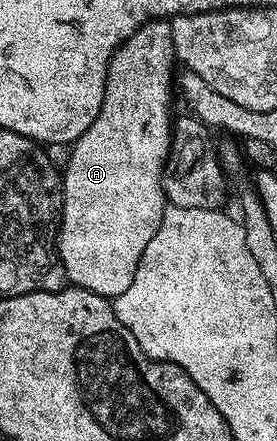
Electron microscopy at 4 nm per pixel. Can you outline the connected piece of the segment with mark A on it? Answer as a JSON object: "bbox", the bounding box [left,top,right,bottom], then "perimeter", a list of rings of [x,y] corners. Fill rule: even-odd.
{"bbox":[57,18,177,300],"perimeter":[[[155,18],[151,22],[144,22],[113,53],[113,58],[109,62],[107,80],[105,81],[103,108],[99,108],[99,116],[95,116],[91,128],[87,128],[87,132],[83,132],[83,136],[79,136],[77,141],[72,143],[69,159],[65,161],[63,167],[61,191],[65,193],[65,199],[61,209],[57,252],[61,255],[61,262],[65,265],[66,279],[72,285],[81,287],[82,290],[90,290],[110,300],[118,298],[123,292],[127,292],[128,286],[131,285],[131,280],[135,280],[135,272],[137,271],[139,260],[143,256],[143,248],[147,248],[147,244],[151,244],[151,236],[155,236],[155,232],[163,220],[163,212],[167,205],[163,176],[165,175],[165,161],[169,159],[169,149],[173,143],[173,124],[175,121],[175,113],[173,114],[173,94],[175,98],[175,74],[173,78],[173,66],[176,67],[177,65],[175,40],[171,40],[171,21],[164,18]]]}

